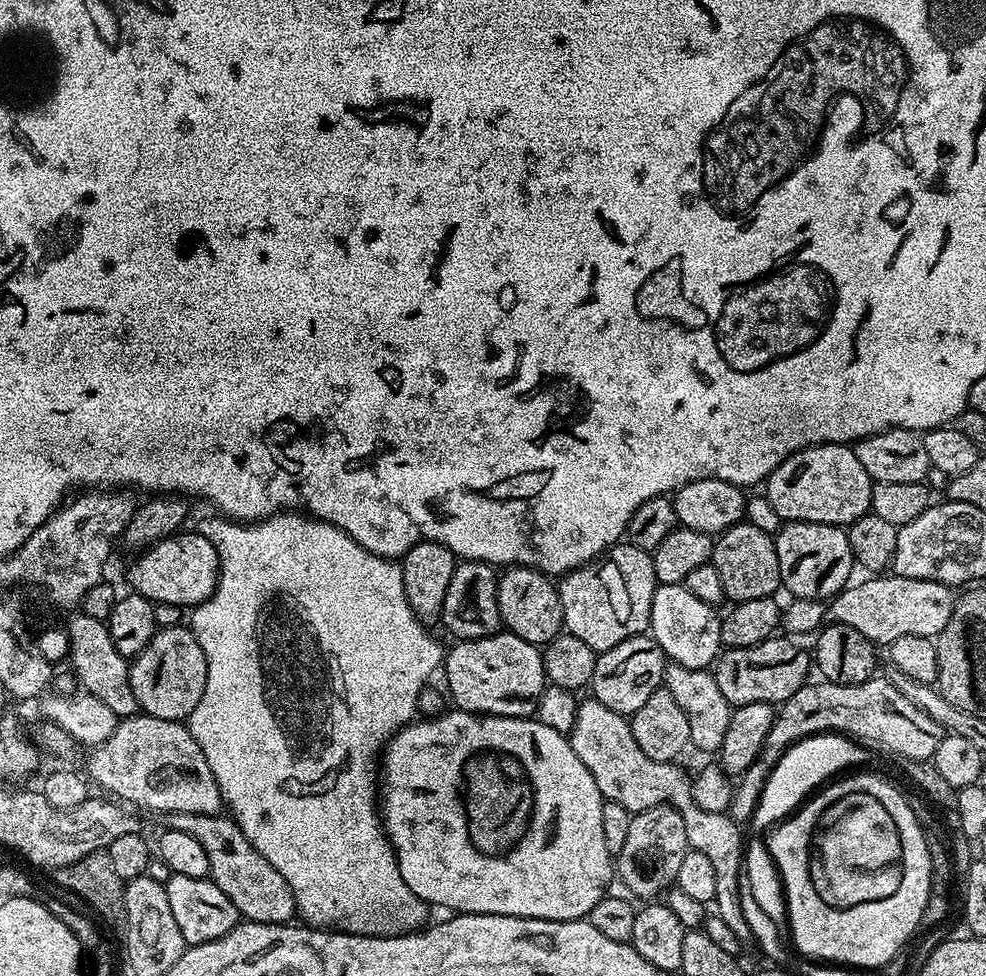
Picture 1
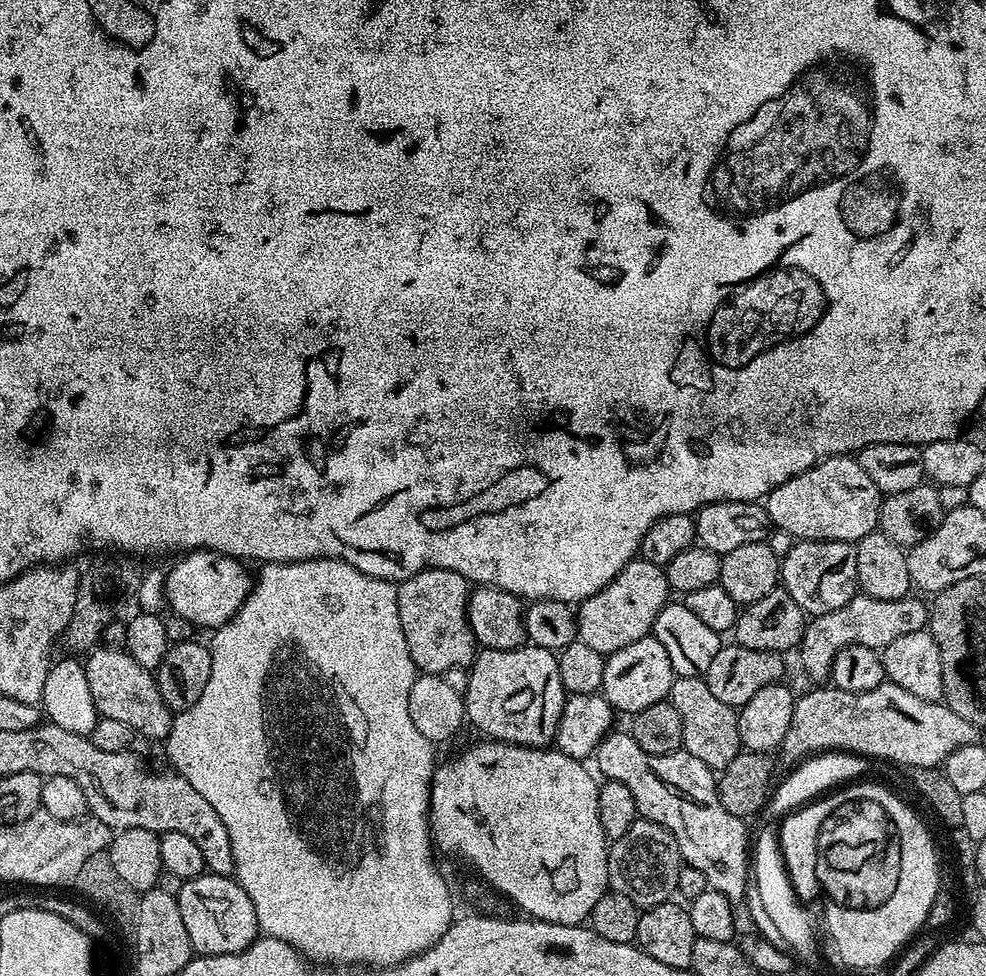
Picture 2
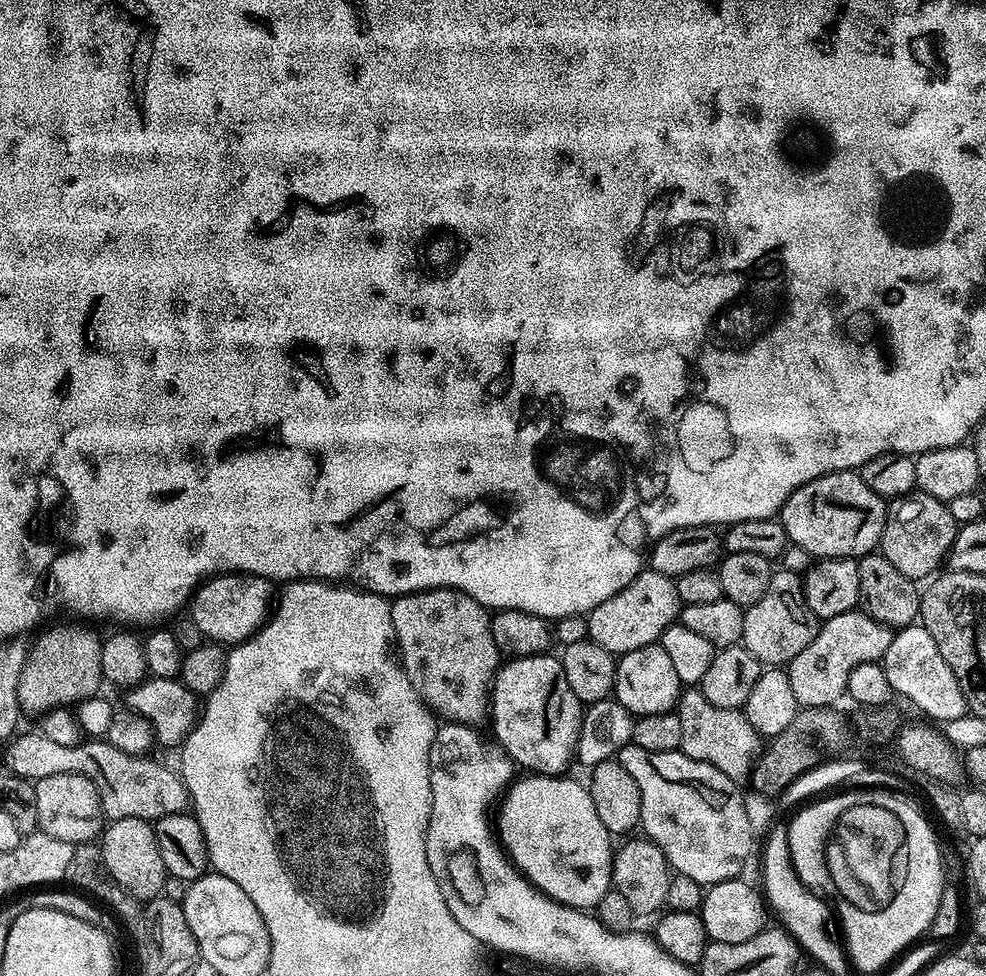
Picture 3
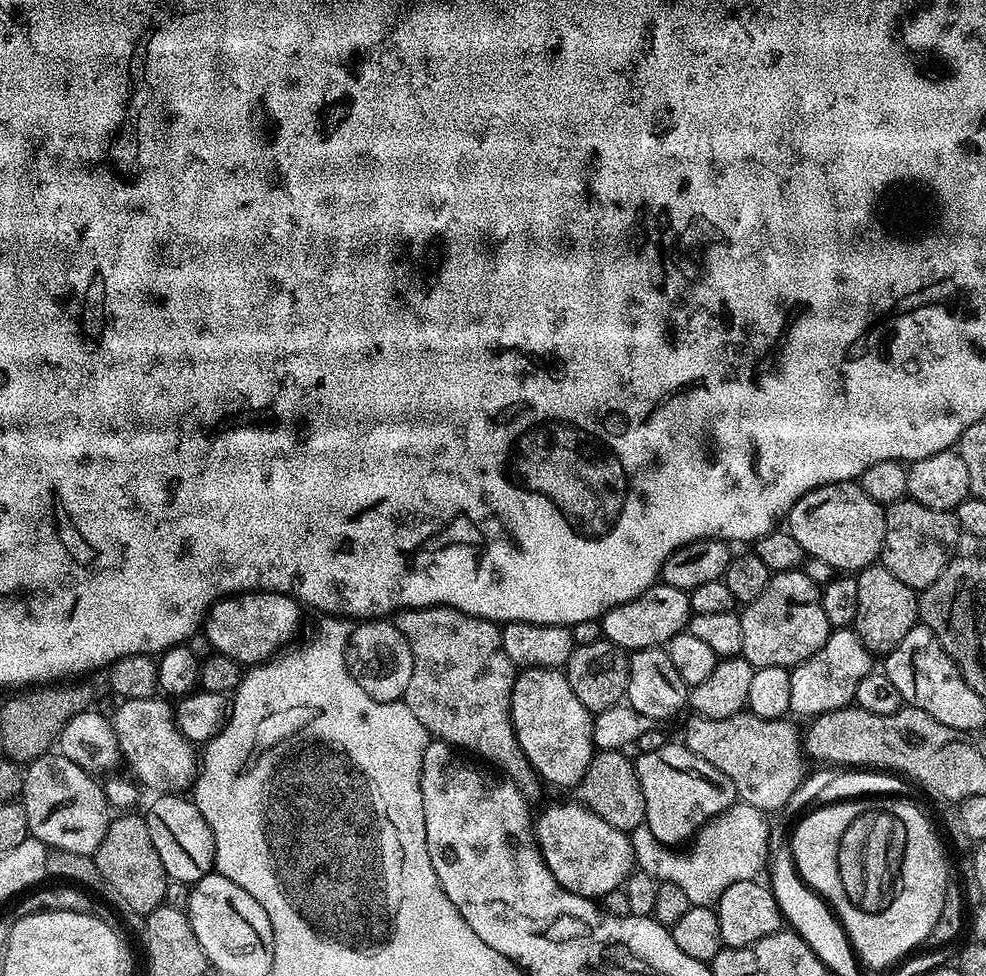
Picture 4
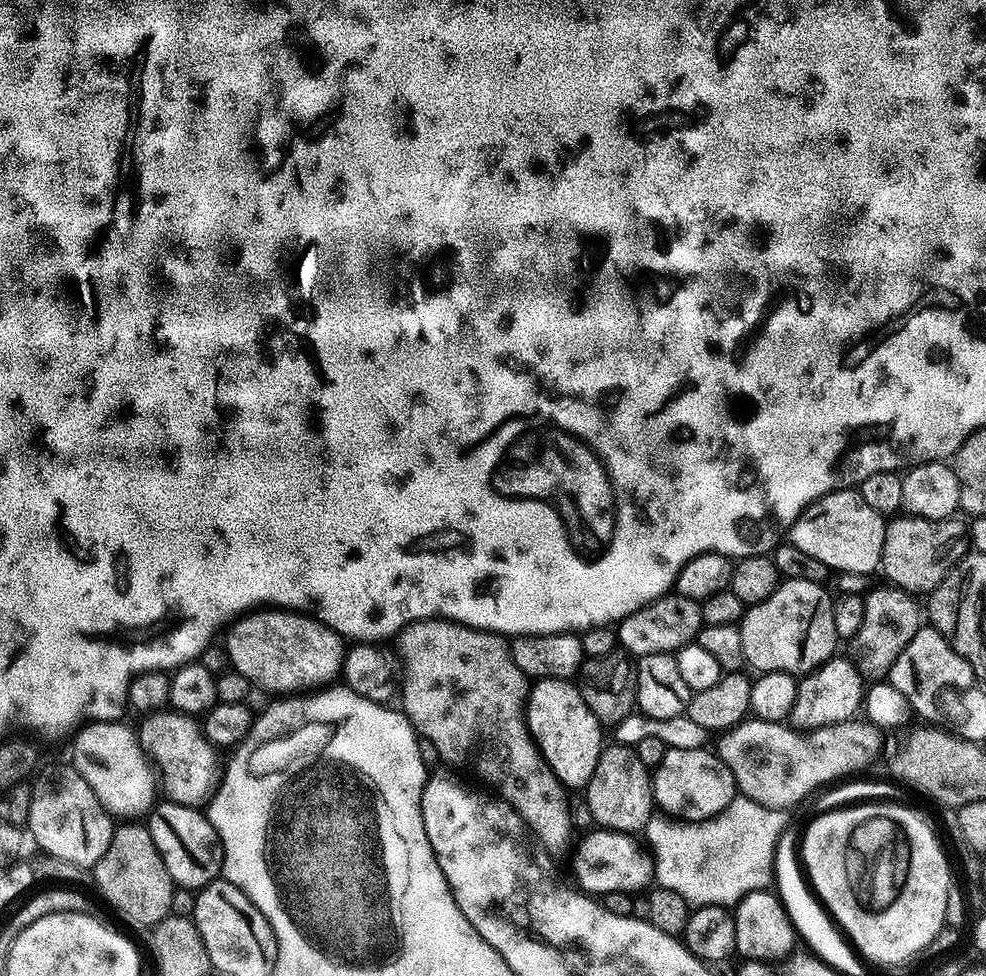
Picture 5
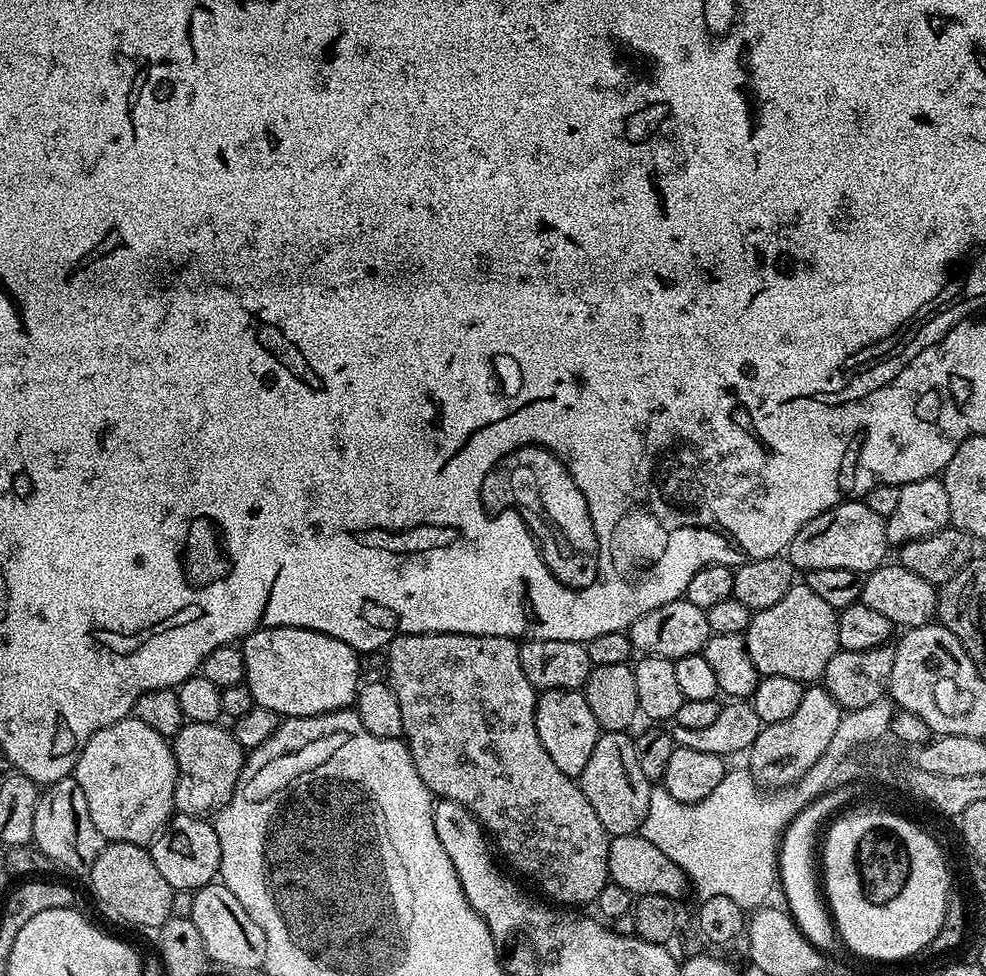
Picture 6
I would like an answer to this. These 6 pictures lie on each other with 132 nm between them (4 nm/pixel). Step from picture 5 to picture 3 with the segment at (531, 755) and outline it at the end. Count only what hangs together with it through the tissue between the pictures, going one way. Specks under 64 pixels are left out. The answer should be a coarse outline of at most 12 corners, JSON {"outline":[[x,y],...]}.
{"outline":[[470,594],[391,601],[398,659],[421,700],[457,724],[490,712],[502,663]]}

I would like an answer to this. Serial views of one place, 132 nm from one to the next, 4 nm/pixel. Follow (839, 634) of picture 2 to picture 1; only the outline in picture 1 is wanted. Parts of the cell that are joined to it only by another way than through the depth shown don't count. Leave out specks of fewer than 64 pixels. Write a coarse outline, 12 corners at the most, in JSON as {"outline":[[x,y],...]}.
{"outline":[[876,574],[832,597],[831,623],[871,644],[934,638],[956,596],[933,580]]}

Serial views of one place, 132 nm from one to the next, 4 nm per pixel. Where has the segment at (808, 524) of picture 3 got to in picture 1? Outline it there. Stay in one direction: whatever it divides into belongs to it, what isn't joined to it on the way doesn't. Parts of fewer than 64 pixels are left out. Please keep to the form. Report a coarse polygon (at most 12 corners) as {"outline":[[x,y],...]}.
{"outline":[[815,444],[768,475],[781,521],[847,526],[873,483],[855,447]]}

